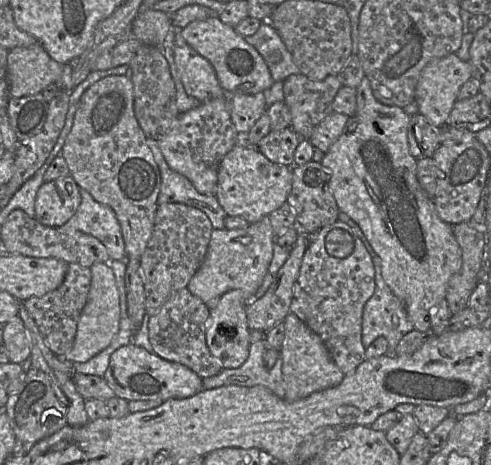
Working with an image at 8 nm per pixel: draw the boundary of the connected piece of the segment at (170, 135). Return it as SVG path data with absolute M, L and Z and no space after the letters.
M226 94L179 113L172 126L156 141L172 170L185 176L199 193L215 196L220 162L240 142L241 135L244 134L239 134L231 121L230 100Z

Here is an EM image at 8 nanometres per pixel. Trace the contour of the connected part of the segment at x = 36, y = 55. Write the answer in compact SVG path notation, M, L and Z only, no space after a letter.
M41 44L16 47L7 56L7 81L10 97L41 93L61 77L64 64L54 61Z

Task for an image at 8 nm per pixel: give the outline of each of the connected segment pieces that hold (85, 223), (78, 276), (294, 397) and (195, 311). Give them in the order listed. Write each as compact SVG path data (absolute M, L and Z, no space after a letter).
M79 187L80 204L74 215L62 226L56 227L61 233L80 231L97 238L107 250L112 260L126 260L125 244L121 227L114 211L107 205L97 202L85 189Z
M76 263L68 264L62 284L41 297L23 302L28 314L35 321L45 343L58 357L63 357L74 343L81 312L86 304L91 283L91 270Z
M288 313L283 320L285 333L280 348L285 400L294 402L312 393L338 386L344 374L335 365L321 338L294 313Z
M188 288L174 292L160 310L149 318L148 335L153 352L168 361L182 364L201 378L217 375L223 366L212 356L206 344L210 309Z

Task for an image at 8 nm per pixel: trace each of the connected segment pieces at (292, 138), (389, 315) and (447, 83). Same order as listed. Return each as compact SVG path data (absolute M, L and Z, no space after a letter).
M290 128L270 131L256 148L273 163L293 167L294 152L302 139Z
M339 212L338 218L340 221L351 227L356 236L361 240L372 259L375 271L375 291L373 295L369 298L369 300L365 303L363 308L361 335L362 345L366 349L372 344L375 339L377 339L378 337L384 337L388 342L388 348L385 355L394 357L396 356L395 350L399 341L404 335L414 330L414 326L408 318L404 304L393 294L391 289L385 283L381 273L380 258L376 255L376 253L370 246L361 228L344 213Z
M455 53L430 62L422 70L415 90L419 114L423 115L433 127L440 128L446 125L460 88L470 78L472 78L470 62L462 61Z

